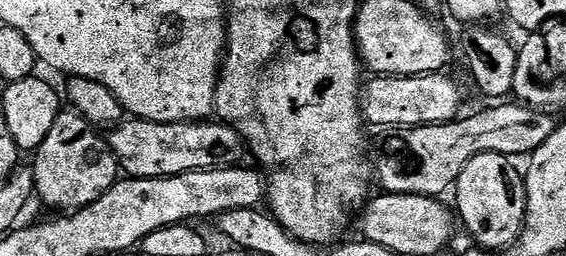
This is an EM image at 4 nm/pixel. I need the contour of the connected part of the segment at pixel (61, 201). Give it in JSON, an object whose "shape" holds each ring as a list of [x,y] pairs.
{"shape":[[[70,108],[60,109],[56,122],[53,124],[49,136],[39,145],[37,153],[34,155],[35,163],[35,192],[38,201],[43,201],[45,205],[52,206],[55,212],[76,212],[86,206],[93,205],[94,202],[106,193],[117,181],[121,174],[121,167],[115,153],[111,151],[111,143],[106,137],[103,138],[100,131],[85,116],[81,116],[76,110]]]}

